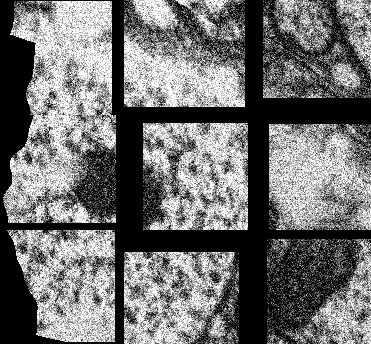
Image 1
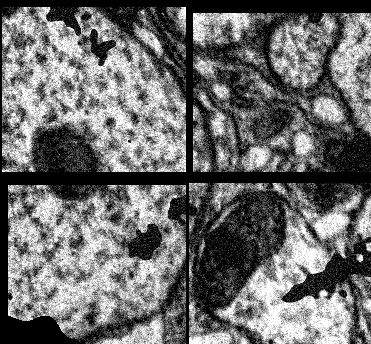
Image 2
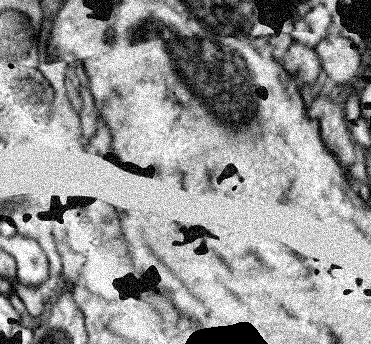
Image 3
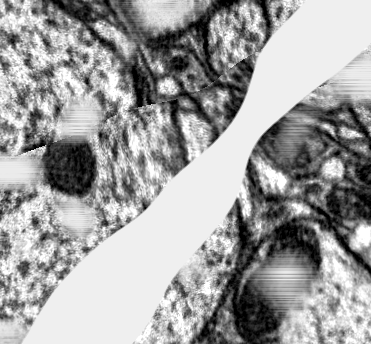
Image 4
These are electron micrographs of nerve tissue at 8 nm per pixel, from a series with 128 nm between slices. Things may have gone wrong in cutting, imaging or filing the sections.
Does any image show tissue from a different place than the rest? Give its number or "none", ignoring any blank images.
3

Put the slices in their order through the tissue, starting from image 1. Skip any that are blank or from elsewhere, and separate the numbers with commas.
1, 2, 4

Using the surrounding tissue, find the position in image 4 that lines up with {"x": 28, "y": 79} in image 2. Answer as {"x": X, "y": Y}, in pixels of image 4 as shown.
{"x": 5, "y": 91}

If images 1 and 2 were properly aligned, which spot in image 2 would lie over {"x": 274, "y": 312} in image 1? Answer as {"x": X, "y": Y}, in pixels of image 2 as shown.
{"x": 204, "y": 286}

